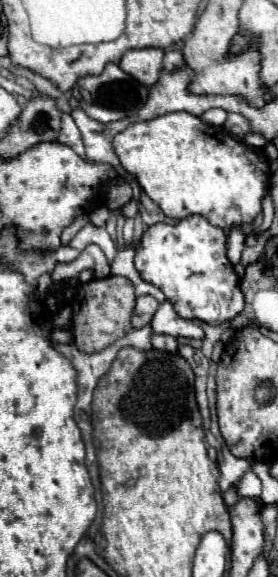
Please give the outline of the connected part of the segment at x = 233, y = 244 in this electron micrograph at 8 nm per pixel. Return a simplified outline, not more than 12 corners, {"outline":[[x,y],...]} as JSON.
{"outline":[[236,228],[228,232],[228,258],[240,262],[244,234]]}

